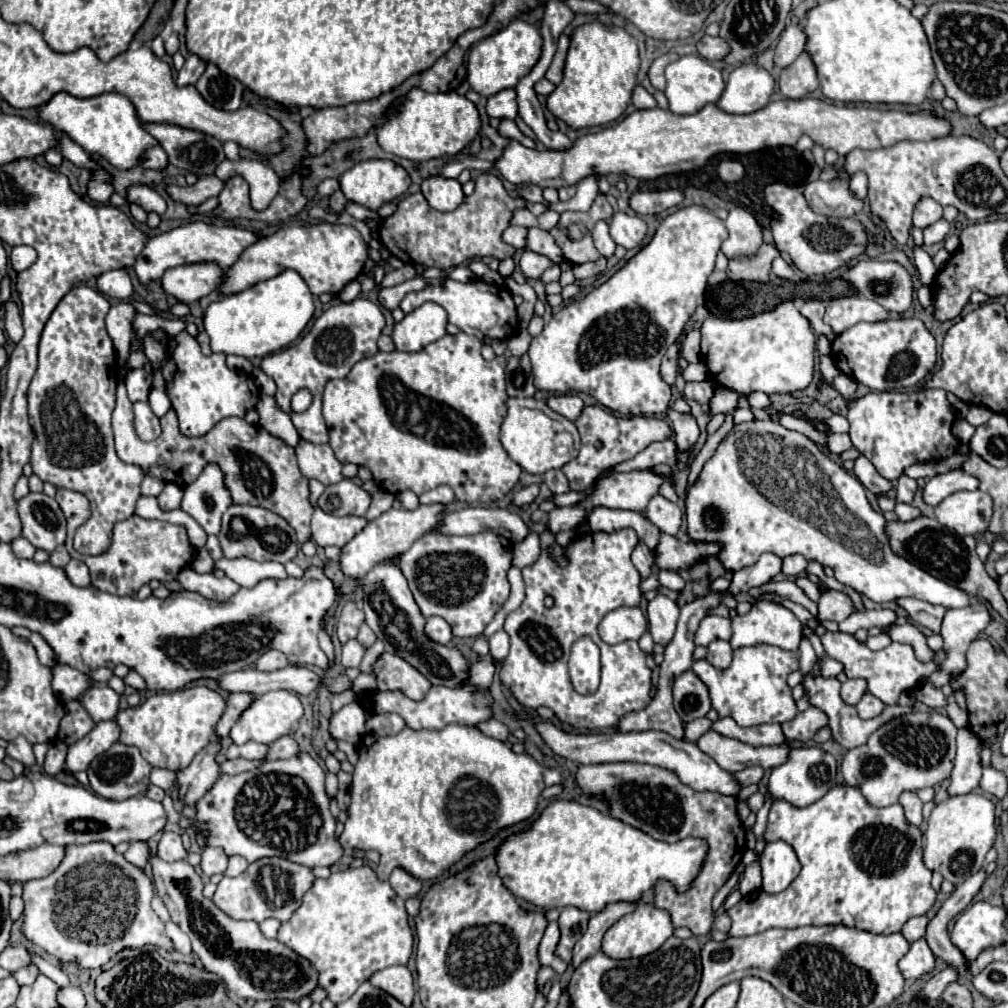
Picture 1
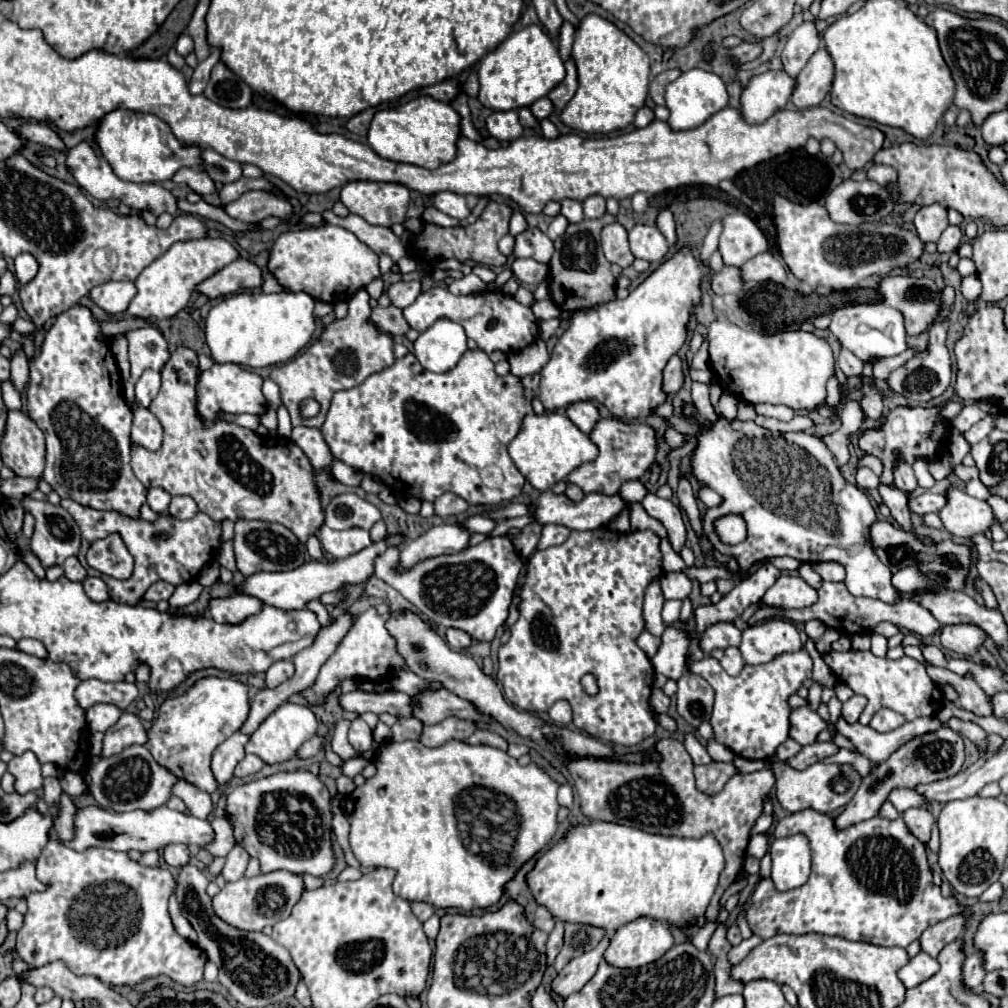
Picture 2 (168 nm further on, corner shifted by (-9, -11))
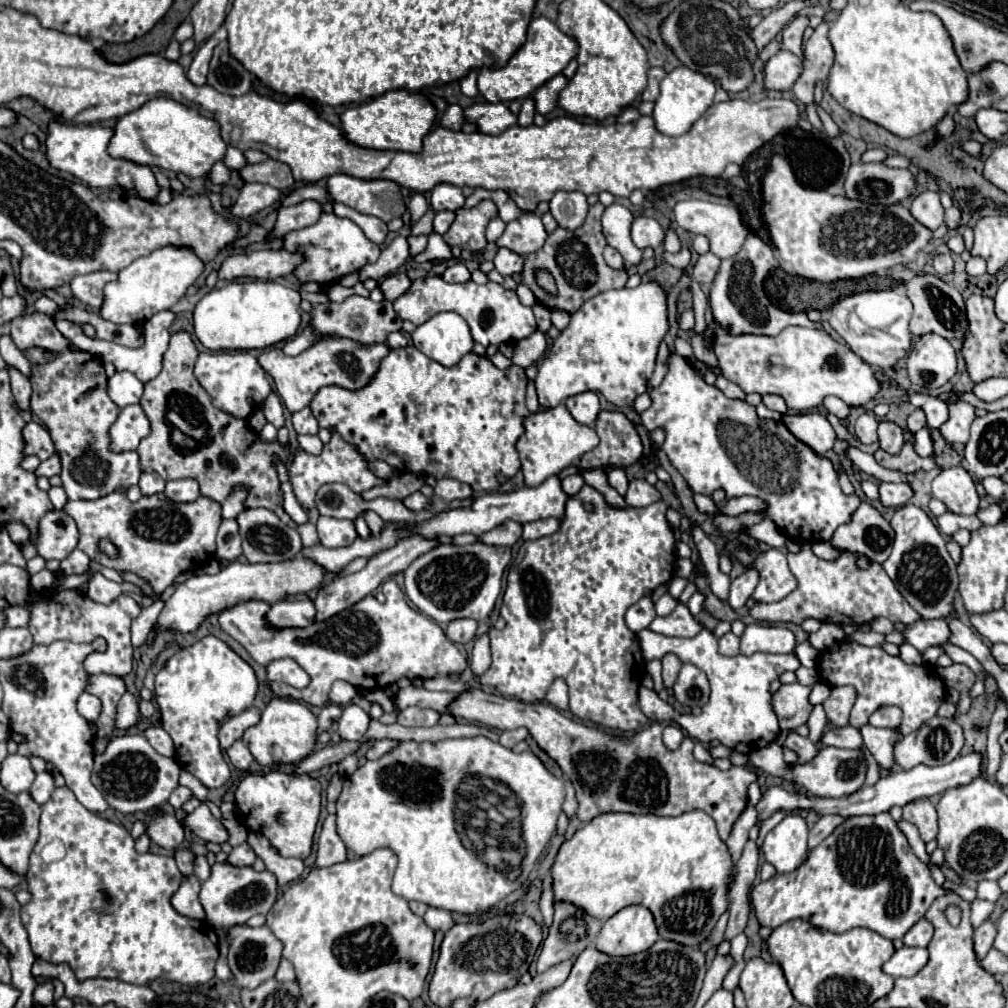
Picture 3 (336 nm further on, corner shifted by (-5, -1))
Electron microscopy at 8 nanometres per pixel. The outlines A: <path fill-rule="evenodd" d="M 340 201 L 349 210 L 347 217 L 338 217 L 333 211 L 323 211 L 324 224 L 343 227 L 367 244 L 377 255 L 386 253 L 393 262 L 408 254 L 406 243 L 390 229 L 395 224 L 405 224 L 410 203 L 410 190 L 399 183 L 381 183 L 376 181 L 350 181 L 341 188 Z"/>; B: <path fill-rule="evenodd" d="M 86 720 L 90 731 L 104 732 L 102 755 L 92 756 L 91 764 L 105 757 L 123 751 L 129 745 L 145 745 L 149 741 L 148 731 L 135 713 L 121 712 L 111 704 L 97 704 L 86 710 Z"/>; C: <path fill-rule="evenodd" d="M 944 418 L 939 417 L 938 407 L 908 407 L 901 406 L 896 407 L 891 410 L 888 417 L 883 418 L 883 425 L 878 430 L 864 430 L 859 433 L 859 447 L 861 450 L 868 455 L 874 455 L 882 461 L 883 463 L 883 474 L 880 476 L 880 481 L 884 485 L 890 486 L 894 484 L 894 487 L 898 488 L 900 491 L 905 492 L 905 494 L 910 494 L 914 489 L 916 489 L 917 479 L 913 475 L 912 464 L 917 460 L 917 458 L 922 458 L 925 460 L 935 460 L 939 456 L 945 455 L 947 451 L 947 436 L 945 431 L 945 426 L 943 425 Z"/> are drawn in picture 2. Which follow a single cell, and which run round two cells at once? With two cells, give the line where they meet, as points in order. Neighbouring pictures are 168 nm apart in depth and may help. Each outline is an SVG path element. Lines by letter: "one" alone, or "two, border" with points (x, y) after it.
A: two, border (350, 214), (358, 214), (371, 224), (389, 227)
B: two, border (122, 712), (118, 719), (104, 732)
C: two, border (911, 464), (897, 448), (892, 452), (891, 472), (894, 483)

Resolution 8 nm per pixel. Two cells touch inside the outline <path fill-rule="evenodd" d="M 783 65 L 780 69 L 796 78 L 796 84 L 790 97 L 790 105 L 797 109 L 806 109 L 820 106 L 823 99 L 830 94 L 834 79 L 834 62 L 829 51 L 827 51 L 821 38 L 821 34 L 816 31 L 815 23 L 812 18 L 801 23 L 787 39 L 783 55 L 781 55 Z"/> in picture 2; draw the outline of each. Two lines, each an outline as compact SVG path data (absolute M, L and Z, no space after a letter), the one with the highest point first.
M809 18L809 21L801 23L789 35L785 49L783 49L783 55L781 55L783 65L780 65L780 69L786 71L789 76L796 78L822 43L821 34L816 31L814 20Z
M822 43L796 77L795 88L790 97L791 107L806 109L820 106L830 94L833 79L834 62Z

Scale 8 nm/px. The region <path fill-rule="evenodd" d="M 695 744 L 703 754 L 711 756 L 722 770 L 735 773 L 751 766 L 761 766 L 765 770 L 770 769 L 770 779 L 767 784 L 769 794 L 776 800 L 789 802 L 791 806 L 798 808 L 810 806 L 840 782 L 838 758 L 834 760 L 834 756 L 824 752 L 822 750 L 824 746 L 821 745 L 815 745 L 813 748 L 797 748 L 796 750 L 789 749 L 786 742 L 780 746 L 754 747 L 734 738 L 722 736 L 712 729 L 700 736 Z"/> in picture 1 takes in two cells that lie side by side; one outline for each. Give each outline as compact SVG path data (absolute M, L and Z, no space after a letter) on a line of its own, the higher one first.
M710 729L696 741L696 746L711 756L722 770L741 772L751 766L774 769L788 759L790 749L785 743L780 746L754 747L734 738L728 738Z
M815 745L813 748L790 749L786 762L771 769L767 785L772 798L789 802L791 806L803 808L822 798L826 791L837 785L840 782L839 760L838 758L834 760L834 756L824 752L823 748L824 746Z

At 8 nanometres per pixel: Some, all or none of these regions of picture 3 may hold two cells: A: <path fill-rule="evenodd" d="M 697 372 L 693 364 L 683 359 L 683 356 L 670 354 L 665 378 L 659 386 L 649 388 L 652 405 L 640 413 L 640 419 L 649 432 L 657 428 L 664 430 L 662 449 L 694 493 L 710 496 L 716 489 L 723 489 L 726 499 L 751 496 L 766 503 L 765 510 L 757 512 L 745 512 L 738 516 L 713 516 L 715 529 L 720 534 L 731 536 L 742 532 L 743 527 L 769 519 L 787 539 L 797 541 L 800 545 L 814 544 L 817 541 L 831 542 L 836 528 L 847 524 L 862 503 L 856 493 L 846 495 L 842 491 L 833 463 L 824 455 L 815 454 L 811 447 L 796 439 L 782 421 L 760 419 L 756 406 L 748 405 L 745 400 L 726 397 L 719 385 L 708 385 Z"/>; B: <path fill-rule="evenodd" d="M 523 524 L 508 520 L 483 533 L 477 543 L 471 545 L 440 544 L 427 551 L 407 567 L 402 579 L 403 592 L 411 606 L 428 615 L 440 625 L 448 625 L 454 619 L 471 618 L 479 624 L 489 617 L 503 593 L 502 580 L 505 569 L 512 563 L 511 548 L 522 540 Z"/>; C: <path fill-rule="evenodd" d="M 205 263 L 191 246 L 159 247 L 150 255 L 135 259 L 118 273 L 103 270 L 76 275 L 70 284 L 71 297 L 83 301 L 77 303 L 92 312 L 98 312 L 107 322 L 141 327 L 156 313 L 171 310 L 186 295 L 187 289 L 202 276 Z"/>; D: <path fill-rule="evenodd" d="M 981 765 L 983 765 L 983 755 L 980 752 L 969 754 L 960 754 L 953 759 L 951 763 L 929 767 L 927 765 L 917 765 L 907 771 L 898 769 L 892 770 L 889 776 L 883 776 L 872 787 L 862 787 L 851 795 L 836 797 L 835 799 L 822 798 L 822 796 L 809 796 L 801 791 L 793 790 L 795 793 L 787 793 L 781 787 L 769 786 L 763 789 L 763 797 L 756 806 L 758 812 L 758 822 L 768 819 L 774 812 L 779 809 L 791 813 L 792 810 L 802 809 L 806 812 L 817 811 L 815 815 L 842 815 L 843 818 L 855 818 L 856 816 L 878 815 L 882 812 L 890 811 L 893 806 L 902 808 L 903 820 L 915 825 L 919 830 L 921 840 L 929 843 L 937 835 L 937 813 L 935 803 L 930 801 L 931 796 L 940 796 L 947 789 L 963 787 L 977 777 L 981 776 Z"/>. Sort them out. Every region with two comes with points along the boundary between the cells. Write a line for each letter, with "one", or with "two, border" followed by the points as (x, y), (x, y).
A: one
B: two, border (478, 541), (495, 544), (511, 547)
C: two, border (118, 273), (117, 278), (103, 288), (103, 300), (98, 311)
D: two, border (928, 798), (916, 798), (901, 807)

